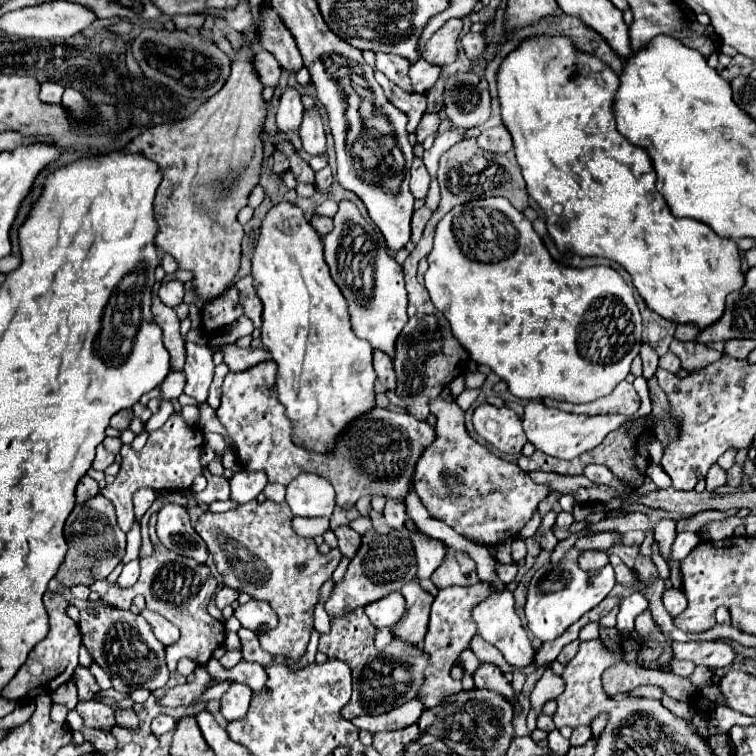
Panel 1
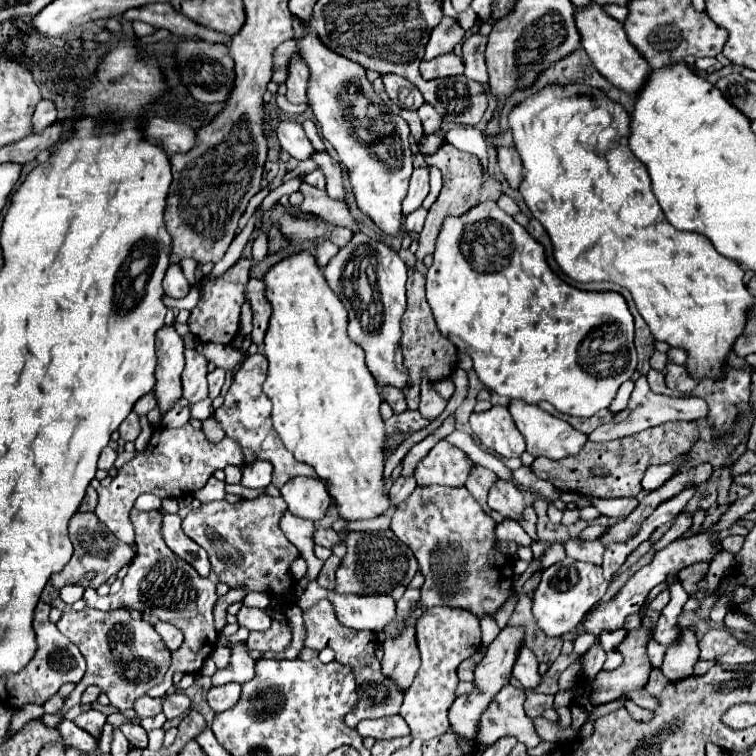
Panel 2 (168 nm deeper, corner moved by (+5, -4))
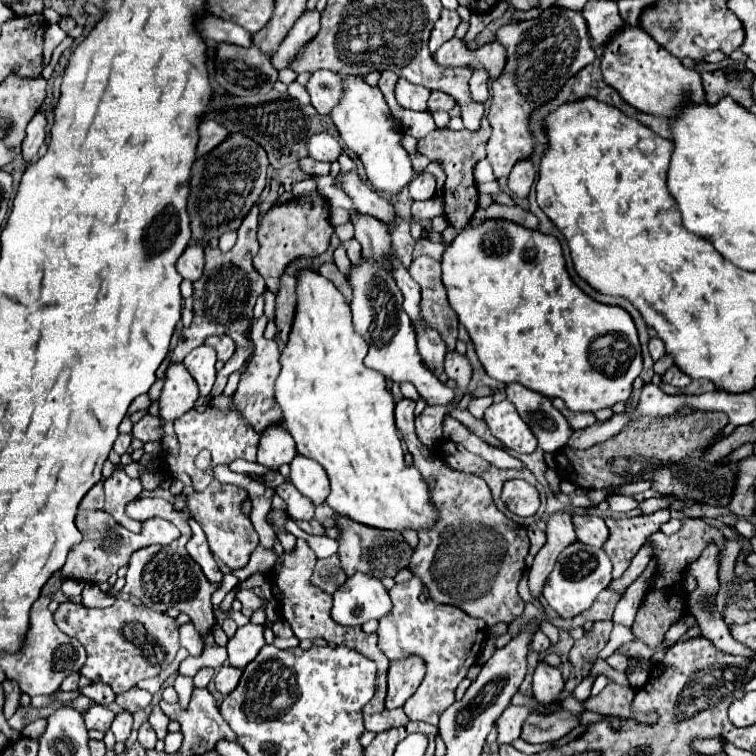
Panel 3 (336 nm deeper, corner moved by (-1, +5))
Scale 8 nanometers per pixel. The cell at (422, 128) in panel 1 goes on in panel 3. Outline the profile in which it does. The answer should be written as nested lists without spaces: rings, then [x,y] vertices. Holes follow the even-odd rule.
[[[431,92],[429,112],[435,112],[435,110],[445,110],[445,112],[449,112],[453,106],[455,106],[455,100],[453,100],[449,94],[445,94],[445,92]]]

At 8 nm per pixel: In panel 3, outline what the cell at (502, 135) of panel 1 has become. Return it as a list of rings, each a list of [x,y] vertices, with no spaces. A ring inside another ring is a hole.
[[[521,160],[521,164],[513,166],[513,172],[507,178],[507,186],[509,190],[519,196],[519,198],[527,198],[531,184],[535,182],[535,168],[531,160]]]

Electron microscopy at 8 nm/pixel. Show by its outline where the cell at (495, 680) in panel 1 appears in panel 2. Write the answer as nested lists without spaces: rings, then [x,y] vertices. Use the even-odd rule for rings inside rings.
[[[505,685],[487,705],[487,709],[481,715],[481,735],[479,735],[479,751],[483,751],[491,741],[497,741],[499,737],[513,735],[523,745],[537,747],[541,739],[537,737],[533,729],[533,721],[523,711],[525,693],[519,693],[521,689]]]

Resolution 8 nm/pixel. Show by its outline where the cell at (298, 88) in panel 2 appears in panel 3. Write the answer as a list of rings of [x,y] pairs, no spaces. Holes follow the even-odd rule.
[[[329,70],[313,72],[311,80],[307,82],[307,90],[311,96],[313,108],[321,116],[329,116],[331,110],[339,104],[341,96],[343,96],[343,82],[345,82],[345,78],[341,74],[335,74]]]

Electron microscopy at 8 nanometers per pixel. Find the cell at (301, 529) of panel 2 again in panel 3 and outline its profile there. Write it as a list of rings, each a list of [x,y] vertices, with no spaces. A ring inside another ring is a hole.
[[[283,482],[275,492],[287,502],[289,518],[293,518],[293,520],[311,520],[313,518],[315,506],[291,482]]]

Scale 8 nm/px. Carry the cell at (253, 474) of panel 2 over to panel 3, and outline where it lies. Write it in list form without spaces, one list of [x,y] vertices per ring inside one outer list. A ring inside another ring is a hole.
[[[271,424],[259,440],[259,452],[257,452],[257,462],[263,466],[269,466],[277,470],[283,464],[289,464],[297,456],[293,436],[287,432],[285,424]]]

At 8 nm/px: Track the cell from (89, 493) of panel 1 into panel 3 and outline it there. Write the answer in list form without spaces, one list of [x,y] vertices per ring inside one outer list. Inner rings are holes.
[[[101,482],[95,484],[95,486],[85,494],[85,498],[81,500],[79,508],[81,508],[81,510],[85,510],[85,508],[89,508],[89,510],[103,510],[103,484],[101,484]]]

